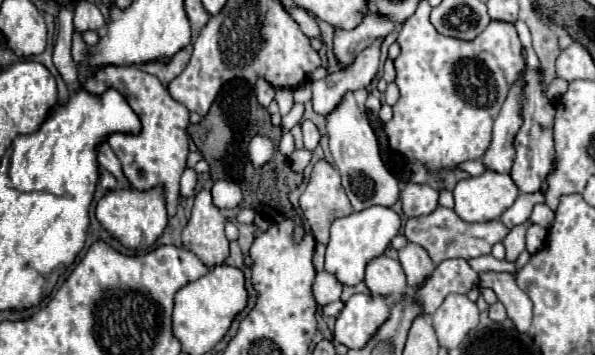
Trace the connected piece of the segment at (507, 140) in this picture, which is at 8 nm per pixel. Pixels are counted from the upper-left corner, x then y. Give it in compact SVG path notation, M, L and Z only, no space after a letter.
M522 78L516 80L516 84L510 88L510 94L500 110L500 116L494 122L494 132L492 132L492 142L484 156L480 158L484 168L494 170L494 172L510 172L512 160L514 160L514 134L520 128L520 88L522 88Z

